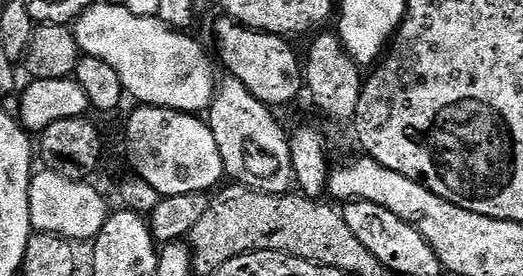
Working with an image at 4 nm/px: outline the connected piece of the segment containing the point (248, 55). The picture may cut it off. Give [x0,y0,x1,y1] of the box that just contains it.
[213,18,303,110]

